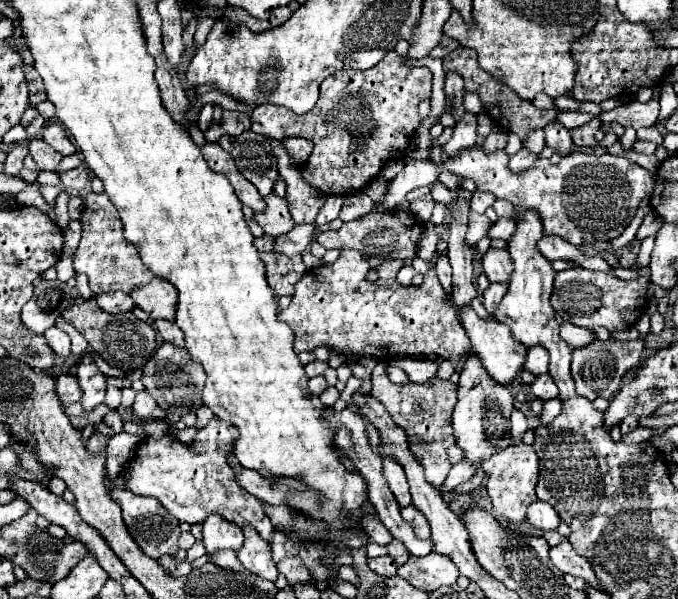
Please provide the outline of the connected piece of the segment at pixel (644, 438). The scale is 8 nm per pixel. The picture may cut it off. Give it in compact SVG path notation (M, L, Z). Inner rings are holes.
M636 428L627 435L622 436L622 440L626 444L636 444L636 442L648 442L652 438L652 430L650 428Z

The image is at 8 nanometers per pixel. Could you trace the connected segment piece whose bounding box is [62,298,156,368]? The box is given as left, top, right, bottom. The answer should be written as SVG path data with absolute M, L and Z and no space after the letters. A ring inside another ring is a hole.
M84 300L80 304L74 304L70 308L66 308L66 312L62 314L68 322L74 324L74 328L88 340L88 344L112 366L120 366L124 368L124 362L130 368L138 368L146 362L146 358L150 358L154 354L156 348L156 332L148 322L138 320L132 312L124 312L124 314L106 314L102 308L98 308L96 300Z

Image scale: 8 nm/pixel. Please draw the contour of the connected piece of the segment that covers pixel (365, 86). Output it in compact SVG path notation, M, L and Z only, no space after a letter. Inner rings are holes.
M392 50L392 52L386 54L384 60L380 60L380 62L378 62L374 68L370 68L370 70L342 70L342 72L336 72L334 76L326 78L326 80L322 82L322 86L320 86L320 96L318 102L316 102L316 106L306 114L297 115L286 107L272 104L260 104L256 106L250 113L251 130L265 137L276 139L280 143L282 143L285 137L302 137L312 140L312 142L314 142L314 152L310 154L308 162L300 168L302 178L304 178L310 186L314 186L316 190L320 190L320 192L324 192L324 194L352 194L352 192L364 188L364 186L368 184L368 180L372 180L374 176L378 176L378 172L384 168L386 162L390 162L390 160L402 156L402 152L404 152L404 150L408 148L408 144L410 144L408 136L412 136L412 134L416 132L418 124L420 124L418 102L424 100L424 98L430 98L430 90L432 90L432 72L430 72L428 68L406 68L406 66L402 64L402 58Z

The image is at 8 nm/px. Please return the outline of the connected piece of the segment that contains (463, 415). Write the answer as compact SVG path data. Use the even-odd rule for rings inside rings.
M474 352L466 356L456 386L458 404L452 414L454 436L456 444L466 452L466 460L472 466L476 466L476 462L488 460L490 456L510 446L510 414L514 408L514 398L506 386L498 384L494 378L488 376L488 372L482 368L482 362L478 362L478 356L474 356Z

